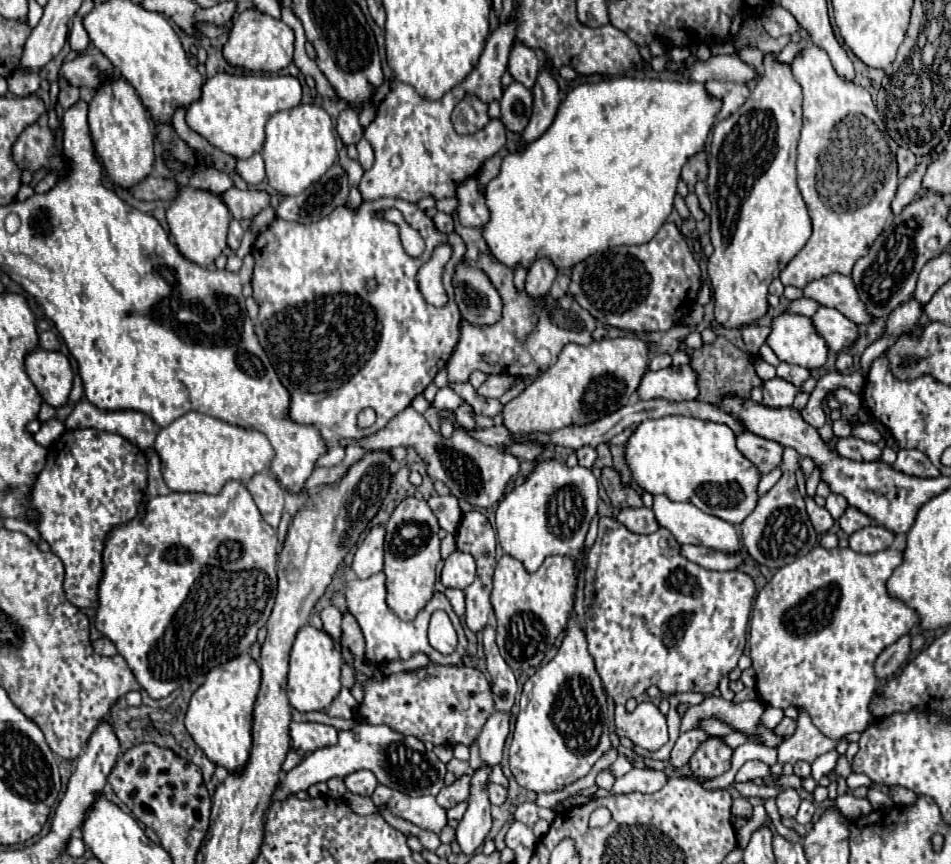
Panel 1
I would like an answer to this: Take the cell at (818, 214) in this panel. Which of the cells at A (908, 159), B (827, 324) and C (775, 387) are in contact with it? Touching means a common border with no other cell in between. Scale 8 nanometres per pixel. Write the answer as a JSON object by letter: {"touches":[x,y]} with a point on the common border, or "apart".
{"A":{"touches":[896,163]},"B":"apart","C":"apart"}

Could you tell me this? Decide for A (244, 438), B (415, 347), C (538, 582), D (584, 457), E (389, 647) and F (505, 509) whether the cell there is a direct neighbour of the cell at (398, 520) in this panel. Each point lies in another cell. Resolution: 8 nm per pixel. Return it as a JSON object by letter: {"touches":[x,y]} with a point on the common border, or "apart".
{"A":"apart","B":"apart","C":"apart","D":"apart","E":{"touches":[390,609]},"F":"apart"}

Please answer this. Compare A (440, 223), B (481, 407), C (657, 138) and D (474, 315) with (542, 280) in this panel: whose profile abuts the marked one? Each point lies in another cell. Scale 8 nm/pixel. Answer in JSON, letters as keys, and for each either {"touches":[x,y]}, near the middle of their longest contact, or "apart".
{"A":"apart","B":"apart","C":{"touches":[548,259]},"D":"apart"}

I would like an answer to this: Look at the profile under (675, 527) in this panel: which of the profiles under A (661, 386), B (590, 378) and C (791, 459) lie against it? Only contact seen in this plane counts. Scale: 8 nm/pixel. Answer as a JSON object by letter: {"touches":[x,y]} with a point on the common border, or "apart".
{"A":"apart","B":"apart","C":{"touches":[740,541]}}

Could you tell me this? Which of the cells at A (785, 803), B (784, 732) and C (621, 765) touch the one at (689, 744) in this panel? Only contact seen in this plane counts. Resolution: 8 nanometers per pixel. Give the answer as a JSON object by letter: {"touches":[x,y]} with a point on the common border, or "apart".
{"A":"apart","B":"apart","C":"apart"}

